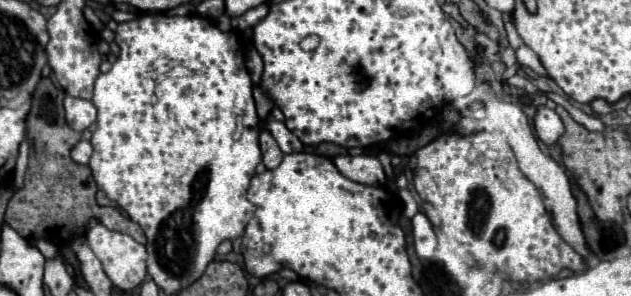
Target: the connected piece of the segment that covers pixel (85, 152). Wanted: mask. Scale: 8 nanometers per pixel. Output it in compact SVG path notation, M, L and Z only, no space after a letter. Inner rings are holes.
M80 140L74 150L72 150L72 160L78 162L78 164L88 164L90 162L90 156L92 156L92 144L88 140Z

